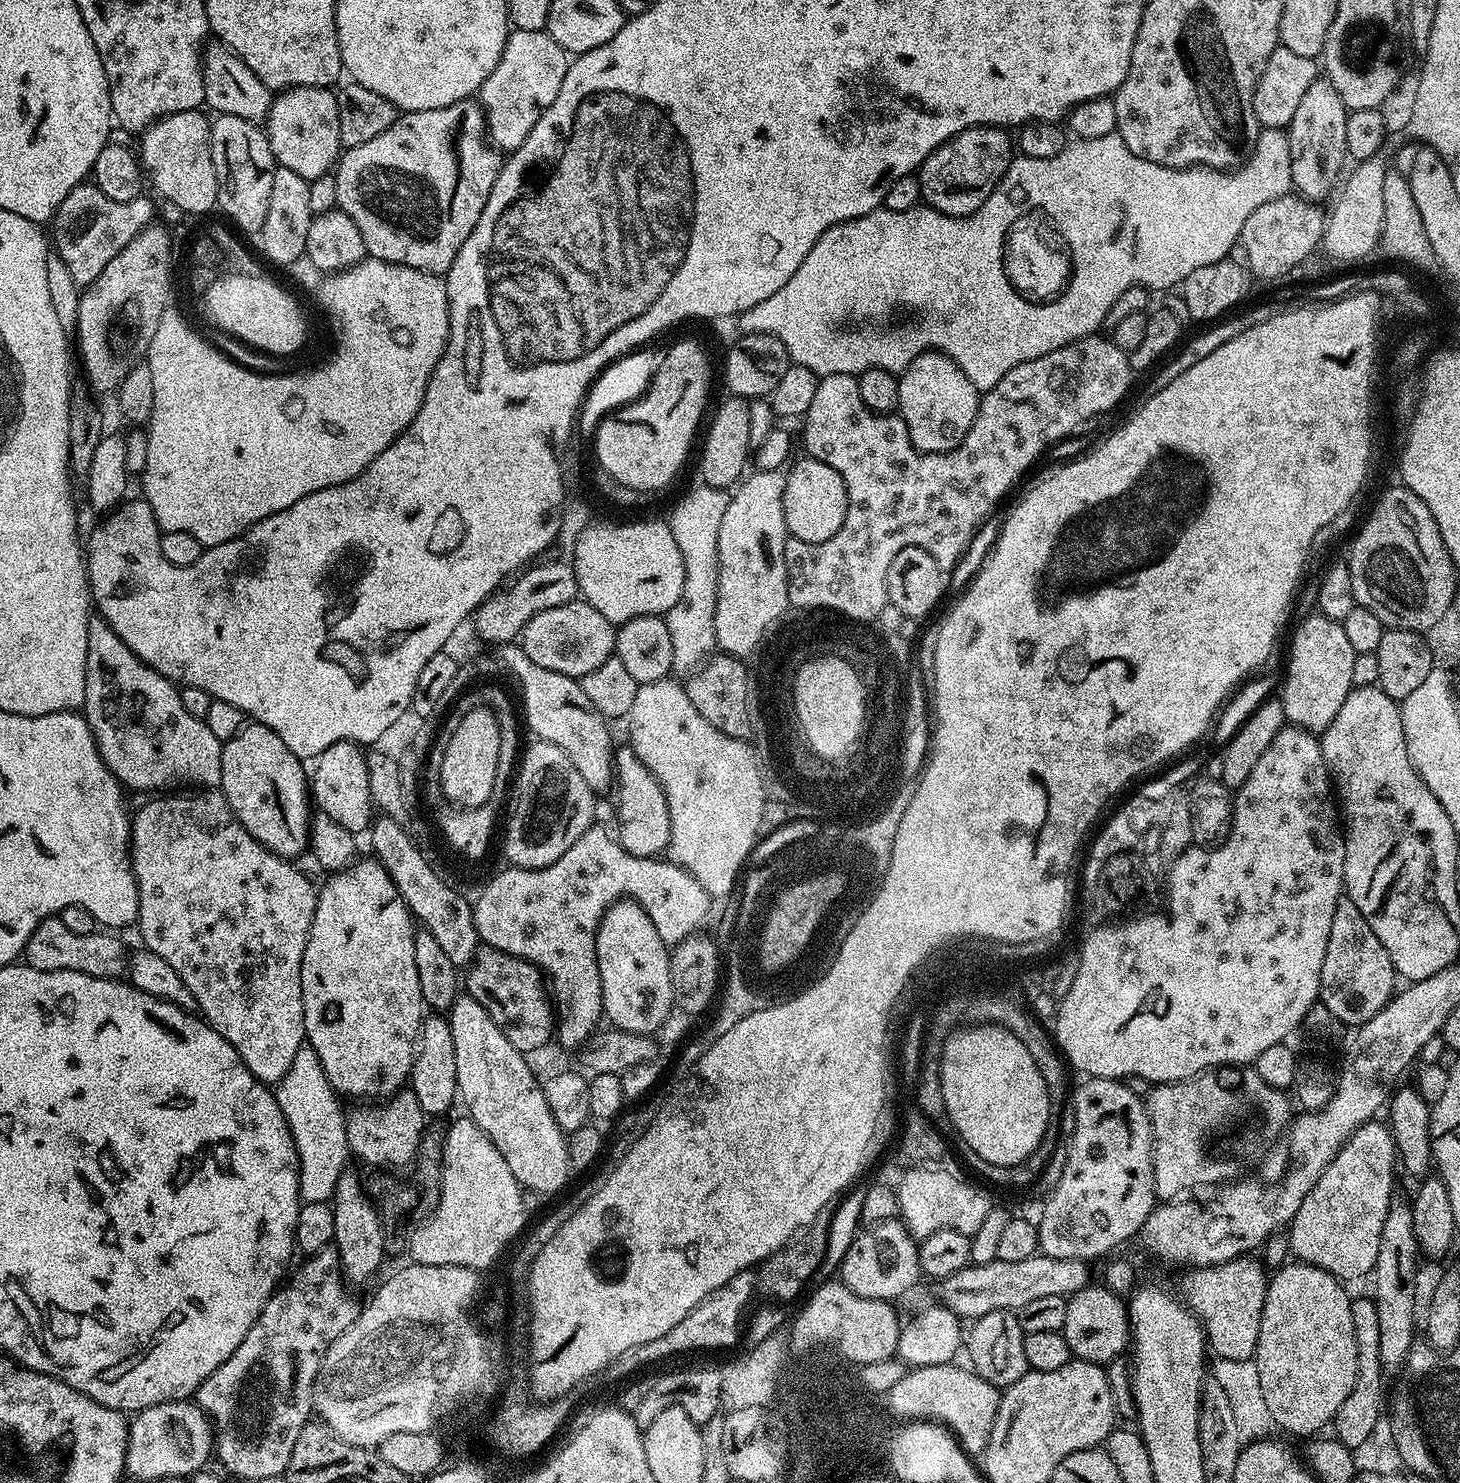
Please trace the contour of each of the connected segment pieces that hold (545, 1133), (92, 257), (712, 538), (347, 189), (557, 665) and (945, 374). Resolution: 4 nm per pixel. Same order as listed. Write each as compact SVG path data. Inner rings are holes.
M460 994L446 1012L450 1035L454 1037L454 1062L458 1066L456 1087L459 1099L464 1099L464 1104L468 1107L467 1115L471 1120L488 1135L494 1146L498 1146L498 1154L506 1158L506 1166L510 1166L521 1188L529 1193L556 1192L567 1182L568 1176L570 1177L566 1133L554 1120L541 1081L536 1081L531 1066L524 1061L527 1060L525 1053L517 1050L510 1038L506 1038L503 1027L499 1023L496 1025L497 1017L492 1017L488 1010L485 1004L472 996Z
M81 182L51 213L50 244L66 270L70 270L70 278L74 278L76 285L87 286L93 284L109 262L153 220L147 195L134 198L134 202L114 202L96 183Z
M699 486L692 488L672 508L672 517L667 517L668 529L674 534L674 542L678 546L678 554L681 555L684 567L684 581L682 582L682 594L678 602L668 613L668 629L670 630L670 642L674 646L673 669L678 673L688 674L697 666L704 663L706 657L714 648L714 614L718 602L718 526L722 526L722 514L726 514L729 493L722 488L710 488Z
M472 98L460 100L457 104L438 110L406 112L397 115L396 121L386 130L382 130L378 138L370 138L370 142L362 142L362 146L349 148L339 157L334 168L338 190L336 202L340 211L350 214L354 226L358 226L364 251L371 259L437 274L446 274L450 270L458 250L462 250L462 242L466 242L464 232L460 232L460 226L464 226L464 218L450 218L448 208L442 208L442 194L438 194L436 198L434 186L430 186L430 168L440 168L442 164L440 172L446 172L446 180L452 182L452 136L460 120L466 120L468 116L476 116L480 112L481 105Z
M583 598L534 614L522 633L524 652L538 666L563 676L579 678L598 670L616 650L616 628Z
M939 350L923 352L914 358L910 366L899 373L898 379L898 414L906 422L906 430L913 446L920 452L949 452L957 448L962 438L966 438L980 405L981 393L977 392L974 382L970 382L960 367Z

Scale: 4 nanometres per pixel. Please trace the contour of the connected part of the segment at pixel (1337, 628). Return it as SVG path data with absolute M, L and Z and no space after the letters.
M1319 614L1306 617L1297 626L1292 636L1292 649L1288 652L1288 677L1284 680L1282 693L1285 721L1313 734L1327 732L1338 710L1342 710L1342 702L1346 702L1348 695L1354 691L1352 679L1357 655L1346 638L1341 621Z

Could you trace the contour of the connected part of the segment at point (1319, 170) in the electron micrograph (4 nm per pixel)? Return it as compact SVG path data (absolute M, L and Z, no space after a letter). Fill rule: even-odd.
M1318 78L1306 90L1298 111L1286 129L1292 155L1292 183L1295 189L1312 200L1324 196L1338 184L1336 175L1340 172L1340 163L1348 156L1346 146L1345 109L1338 98L1338 90L1334 90L1332 81Z

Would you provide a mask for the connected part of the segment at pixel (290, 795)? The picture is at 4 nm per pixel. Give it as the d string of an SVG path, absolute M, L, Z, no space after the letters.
M245 723L244 729L232 740L222 744L222 778L220 788L232 808L235 823L252 835L259 844L266 846L275 856L296 858L310 848L310 780L300 757L295 756L265 724Z

